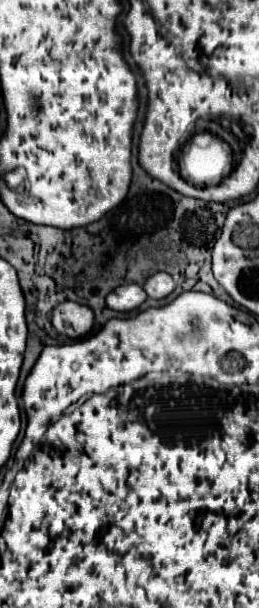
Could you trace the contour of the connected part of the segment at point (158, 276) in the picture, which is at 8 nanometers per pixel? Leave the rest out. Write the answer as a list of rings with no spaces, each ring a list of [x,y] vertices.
[[[155,273],[147,283],[145,283],[145,293],[151,299],[165,299],[173,293],[175,281],[169,273]]]

